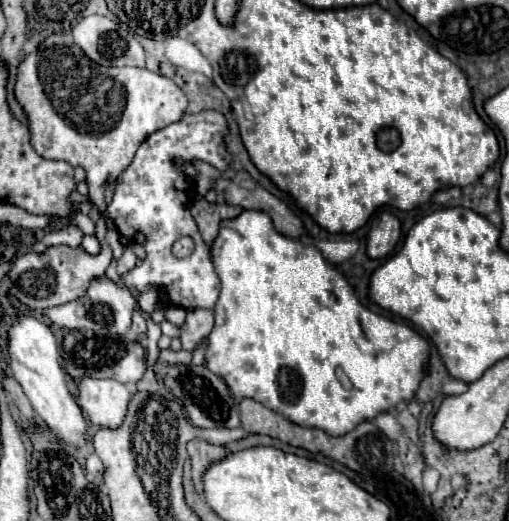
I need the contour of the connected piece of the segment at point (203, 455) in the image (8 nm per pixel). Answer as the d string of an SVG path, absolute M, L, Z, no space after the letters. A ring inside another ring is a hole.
M192 440L188 444L188 456L192 458L192 480L198 494L202 494L202 474L206 468L210 468L214 462L220 462L228 456L228 452L222 446L212 446L204 440Z

